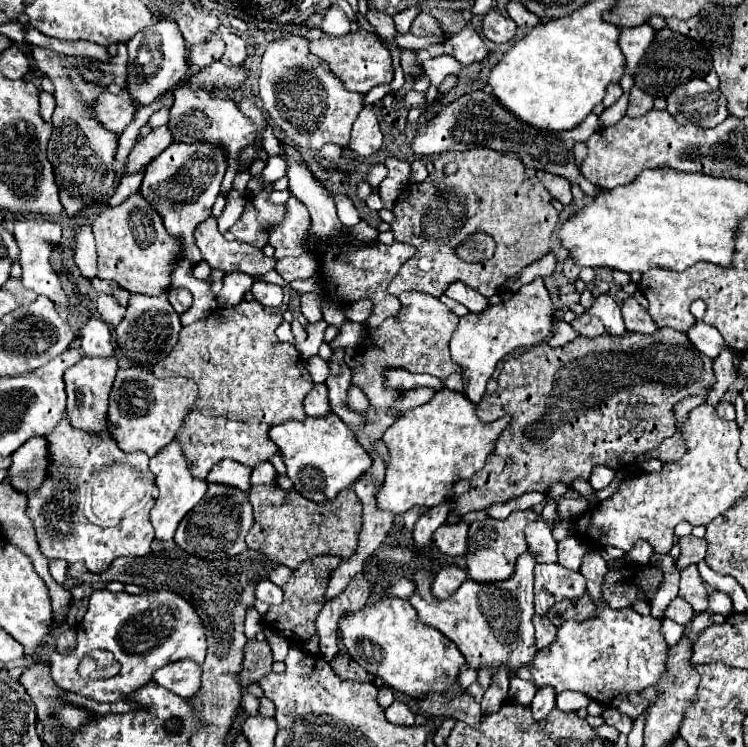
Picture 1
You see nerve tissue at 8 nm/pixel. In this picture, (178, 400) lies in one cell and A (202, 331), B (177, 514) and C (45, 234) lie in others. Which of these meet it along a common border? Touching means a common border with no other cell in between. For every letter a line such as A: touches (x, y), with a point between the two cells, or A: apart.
A: touches (195, 397)
B: touches (162, 448)
C: apart

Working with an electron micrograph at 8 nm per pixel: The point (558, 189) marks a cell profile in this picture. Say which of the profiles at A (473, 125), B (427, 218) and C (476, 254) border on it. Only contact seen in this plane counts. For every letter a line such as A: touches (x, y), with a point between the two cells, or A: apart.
A: touches (555, 174)
B: touches (544, 186)
C: apart

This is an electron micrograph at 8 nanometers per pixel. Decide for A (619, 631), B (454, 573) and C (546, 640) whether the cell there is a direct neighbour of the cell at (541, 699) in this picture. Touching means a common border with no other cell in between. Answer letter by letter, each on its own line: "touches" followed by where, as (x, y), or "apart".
A: touches (550, 687)
B: apart
C: apart

